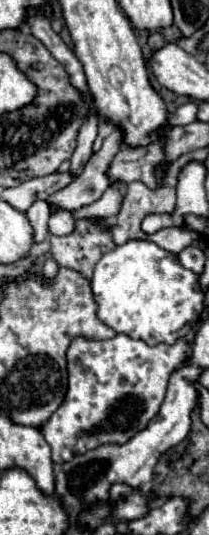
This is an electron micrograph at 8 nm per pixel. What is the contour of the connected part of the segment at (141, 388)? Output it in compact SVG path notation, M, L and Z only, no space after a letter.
M193 331L175 345L159 343L149 347L141 339L115 335L113 339L73 339L67 349L67 395L61 407L41 425L41 433L53 451L55 463L65 463L77 453L101 445L127 443L137 431L143 431L161 409L161 403L173 371L189 355Z

